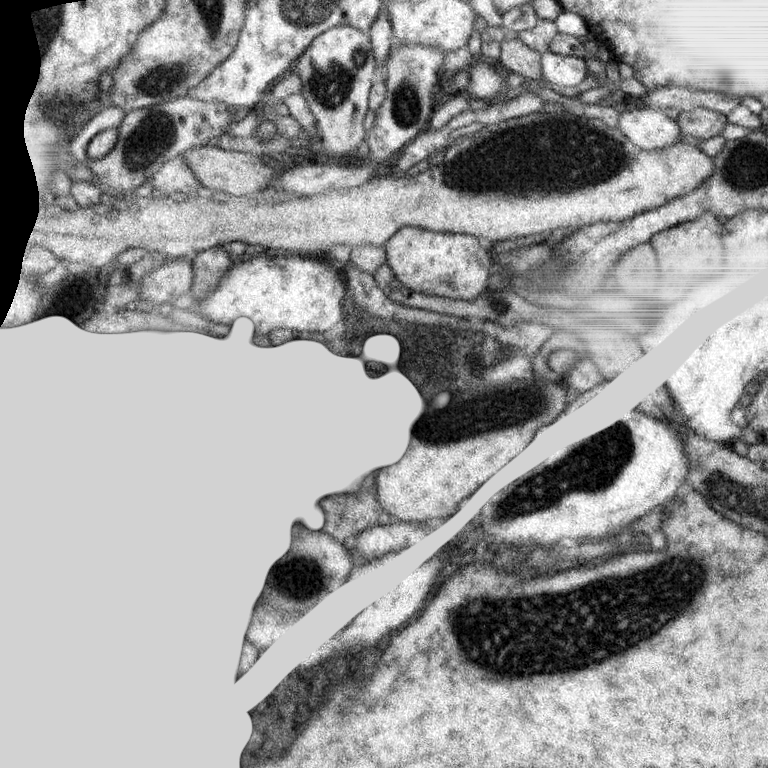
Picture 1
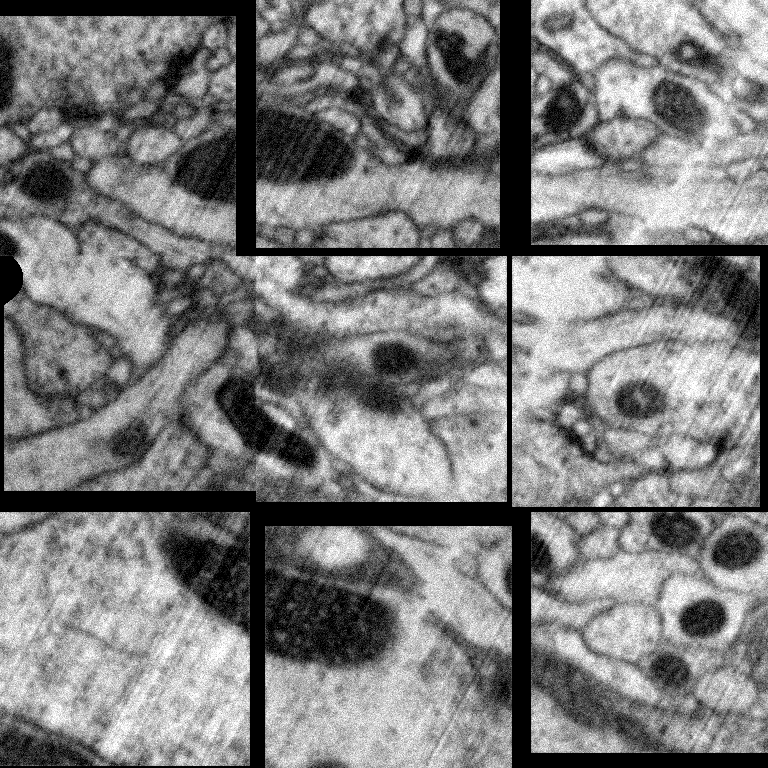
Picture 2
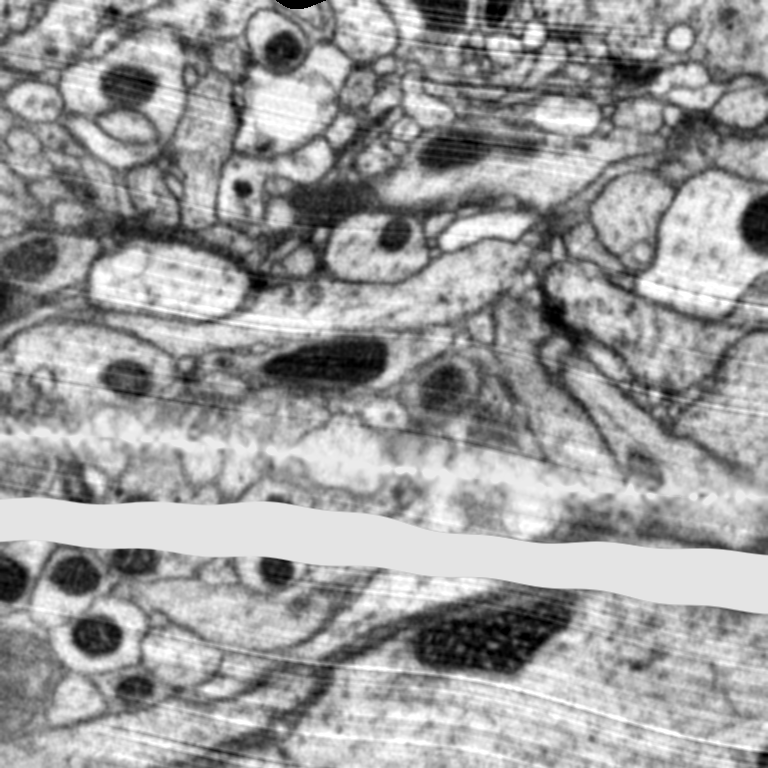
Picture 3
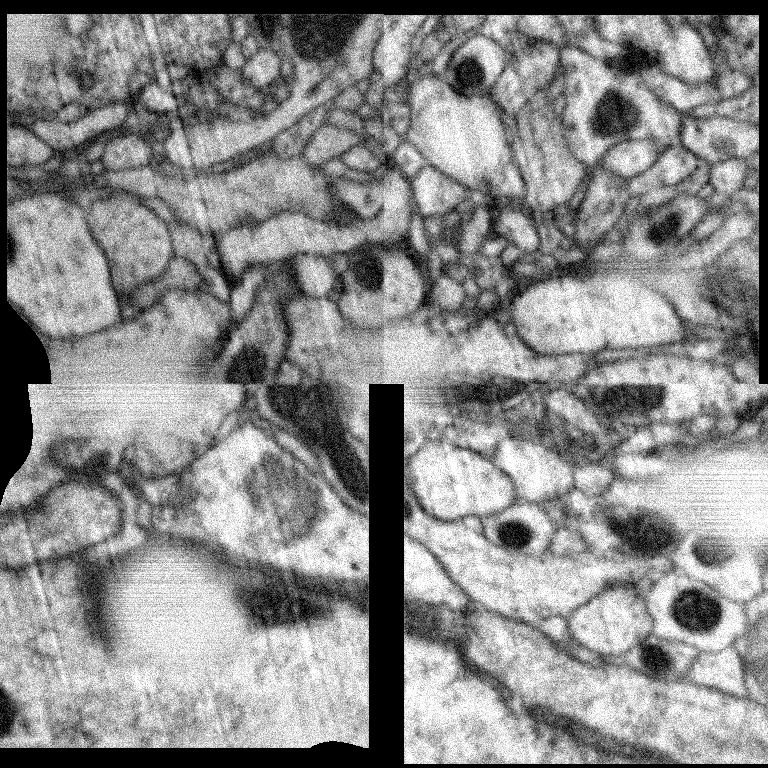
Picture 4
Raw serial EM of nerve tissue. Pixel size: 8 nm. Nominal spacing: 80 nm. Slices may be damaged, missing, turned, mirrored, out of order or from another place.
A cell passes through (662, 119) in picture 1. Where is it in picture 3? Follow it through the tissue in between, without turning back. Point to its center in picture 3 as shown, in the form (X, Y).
(576, 118)

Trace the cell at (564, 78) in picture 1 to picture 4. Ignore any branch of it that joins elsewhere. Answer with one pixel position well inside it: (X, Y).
(262, 68)

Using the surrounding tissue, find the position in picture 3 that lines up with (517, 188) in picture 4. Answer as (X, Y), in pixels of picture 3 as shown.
(230, 160)

